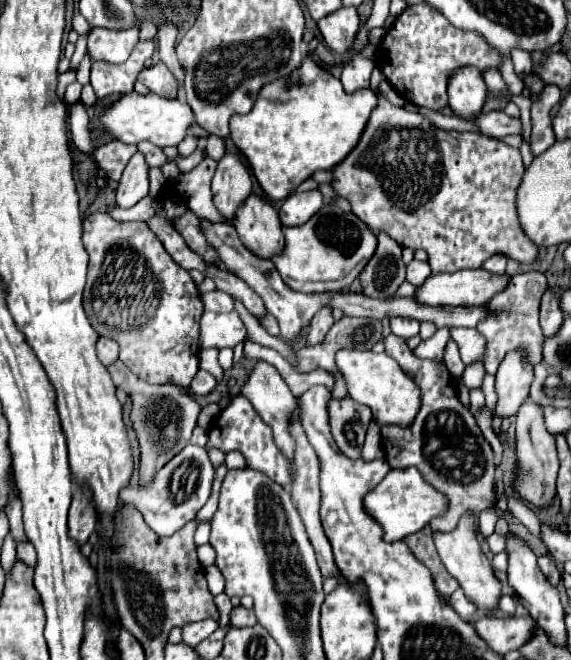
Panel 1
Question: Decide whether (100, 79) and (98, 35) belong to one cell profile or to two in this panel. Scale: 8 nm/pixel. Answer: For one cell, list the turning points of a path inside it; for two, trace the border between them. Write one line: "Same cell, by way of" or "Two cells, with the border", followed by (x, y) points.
Two cells, with the border (90, 58), (93, 58), (94, 60), (105, 60), (109, 63), (124, 63), (131, 56), (131, 53), (133, 52), (135, 45), (140, 40)

